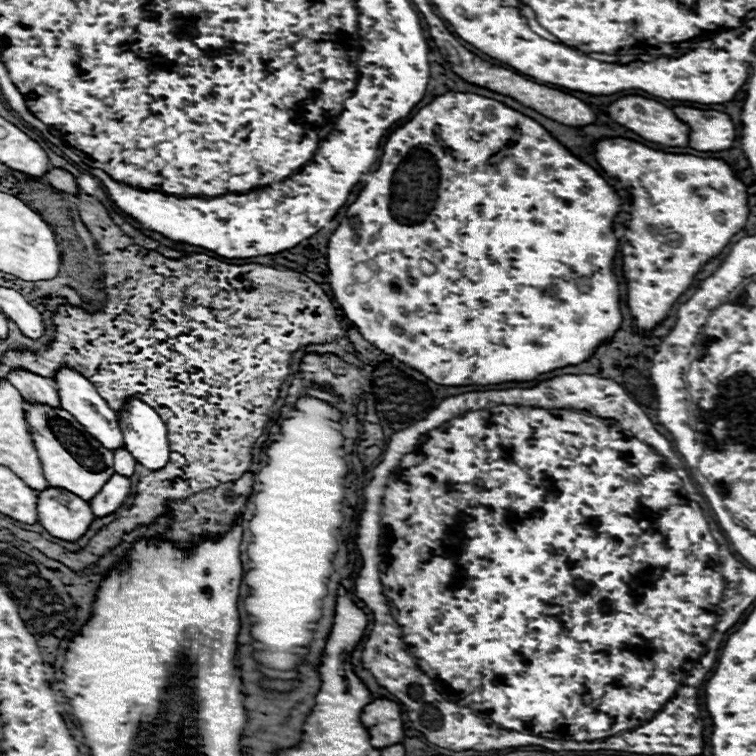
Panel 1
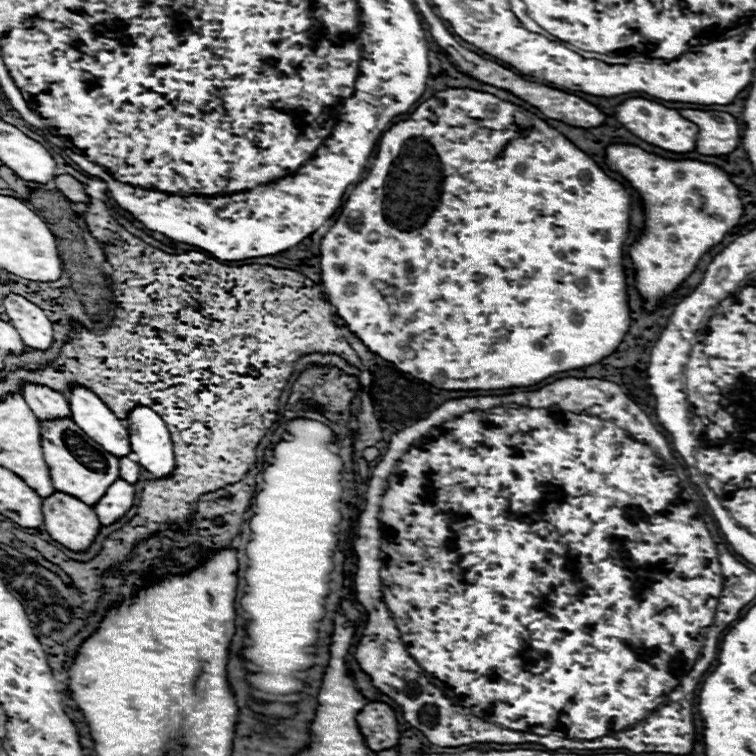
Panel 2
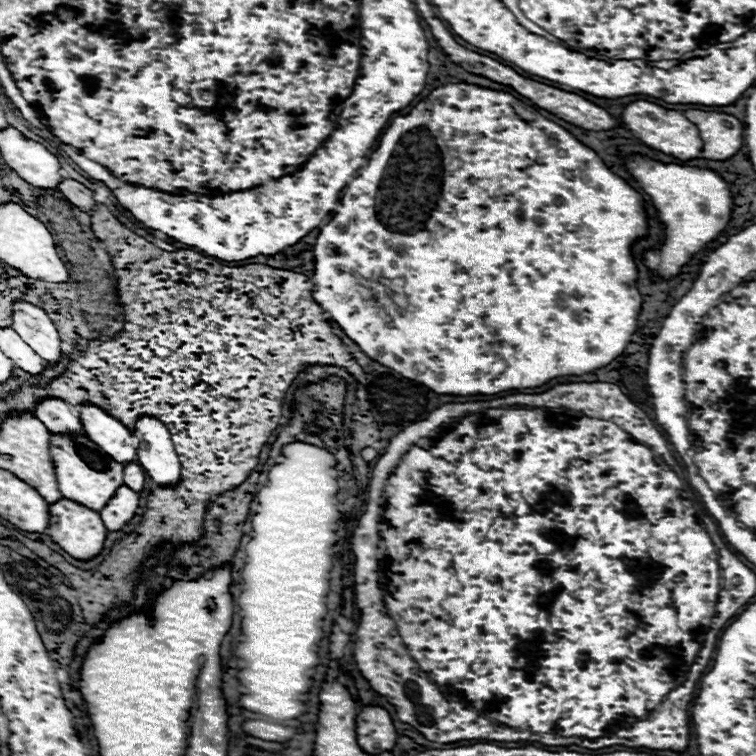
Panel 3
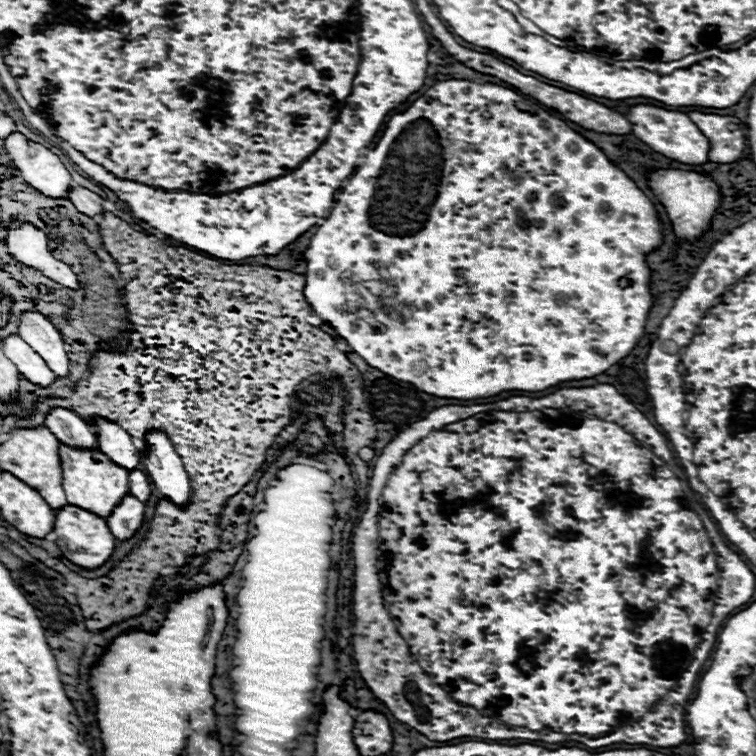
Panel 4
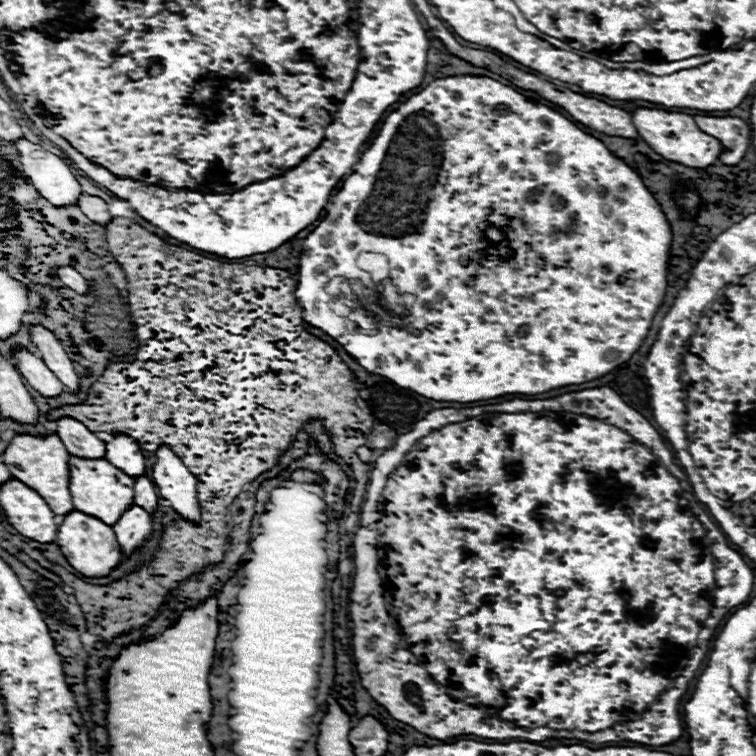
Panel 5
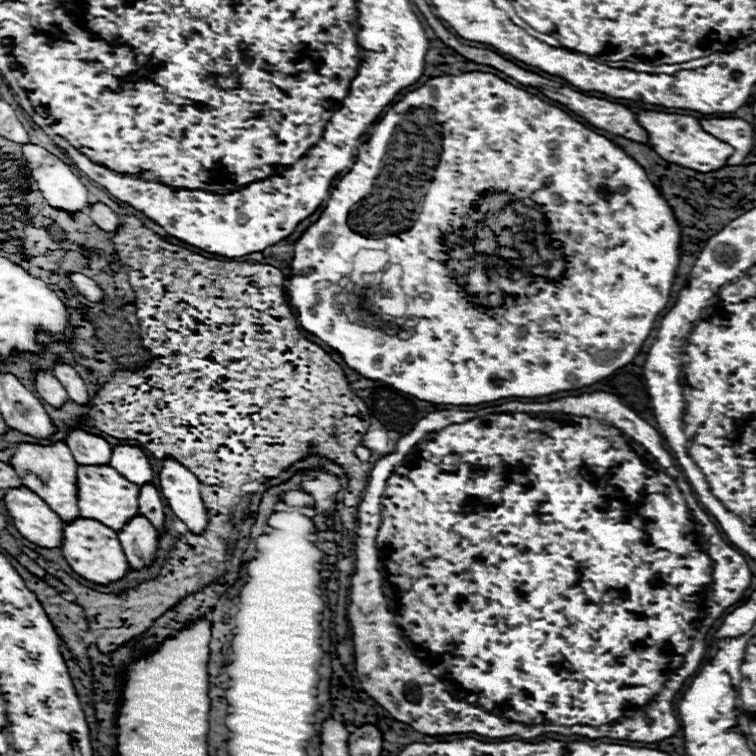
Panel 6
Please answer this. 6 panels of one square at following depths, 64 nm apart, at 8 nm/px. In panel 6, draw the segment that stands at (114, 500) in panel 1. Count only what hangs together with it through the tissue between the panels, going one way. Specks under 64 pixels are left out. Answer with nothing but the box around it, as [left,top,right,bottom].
[118,512,158,568]

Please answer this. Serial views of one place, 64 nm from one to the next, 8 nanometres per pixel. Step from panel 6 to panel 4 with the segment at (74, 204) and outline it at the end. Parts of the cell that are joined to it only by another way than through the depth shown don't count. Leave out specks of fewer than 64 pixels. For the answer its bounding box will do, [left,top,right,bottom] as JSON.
[4,132,72,198]

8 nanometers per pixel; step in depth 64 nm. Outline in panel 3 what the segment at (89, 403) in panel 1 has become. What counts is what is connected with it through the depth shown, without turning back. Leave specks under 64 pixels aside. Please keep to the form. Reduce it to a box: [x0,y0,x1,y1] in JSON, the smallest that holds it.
[80,404,136,462]

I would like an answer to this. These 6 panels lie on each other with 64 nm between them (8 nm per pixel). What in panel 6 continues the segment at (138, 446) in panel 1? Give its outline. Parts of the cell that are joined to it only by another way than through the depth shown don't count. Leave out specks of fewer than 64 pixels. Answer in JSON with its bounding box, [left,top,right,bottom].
[158,458,208,534]

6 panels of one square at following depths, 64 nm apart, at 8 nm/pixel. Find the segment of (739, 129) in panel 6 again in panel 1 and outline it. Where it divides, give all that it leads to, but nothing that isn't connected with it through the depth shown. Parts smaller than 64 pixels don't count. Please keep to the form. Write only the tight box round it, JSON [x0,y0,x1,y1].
[674,106,734,152]

